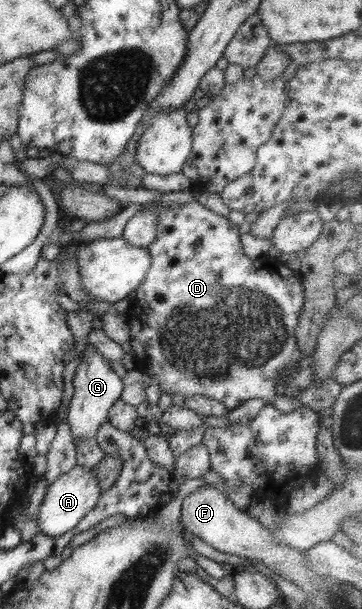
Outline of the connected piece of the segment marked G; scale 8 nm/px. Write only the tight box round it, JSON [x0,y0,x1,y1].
[66,343,124,444]

